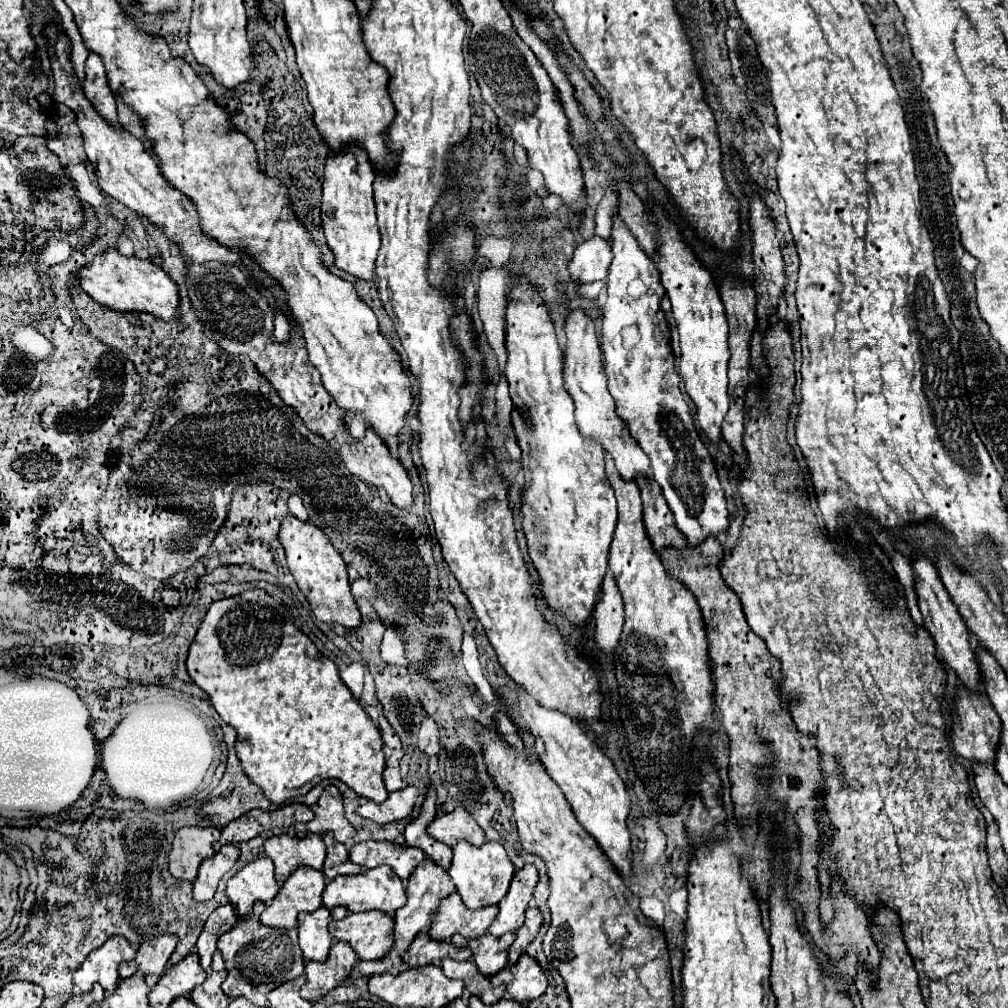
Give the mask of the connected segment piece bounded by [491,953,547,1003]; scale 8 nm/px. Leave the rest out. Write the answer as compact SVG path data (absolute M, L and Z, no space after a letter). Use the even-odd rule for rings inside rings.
M523 953L517 963L507 965L503 971L493 975L491 983L493 985L505 983L507 993L519 1003L537 999L547 989L547 977L545 977L541 965L537 963L535 957L531 957L527 953Z

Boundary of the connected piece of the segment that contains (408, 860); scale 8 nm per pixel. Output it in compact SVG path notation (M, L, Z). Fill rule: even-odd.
M363 841L349 851L349 859L361 867L389 865L401 881L407 881L411 871L425 859L425 853L409 845L393 845L389 841Z

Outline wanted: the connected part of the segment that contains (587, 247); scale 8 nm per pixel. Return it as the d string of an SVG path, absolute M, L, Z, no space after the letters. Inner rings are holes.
M591 237L575 249L569 261L569 275L579 285L605 279L611 259L613 253L607 241L603 241L601 237Z

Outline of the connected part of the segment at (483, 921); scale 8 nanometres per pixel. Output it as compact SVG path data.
M451 893L445 901L441 901L441 909L433 919L429 935L437 941L449 941L455 933L461 933L467 939L477 939L487 933L493 923L499 907L485 909L467 909L461 901L459 893Z

